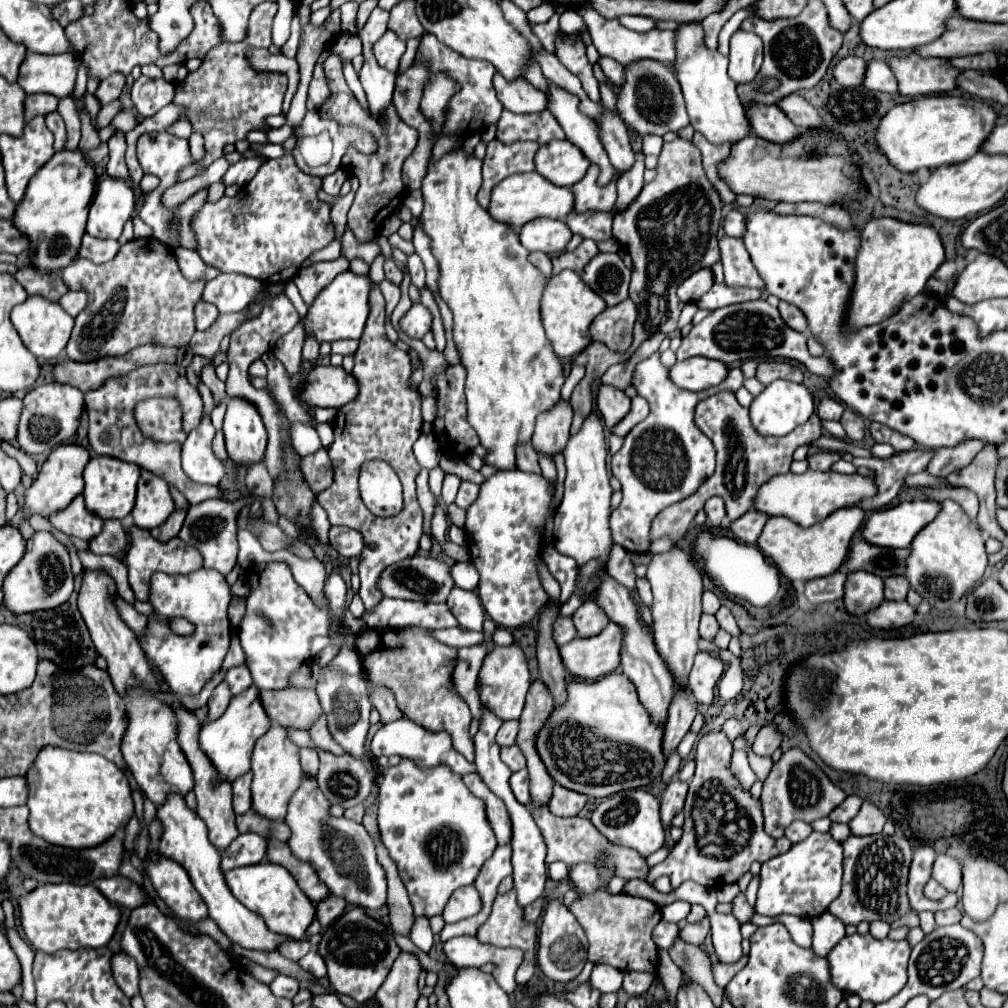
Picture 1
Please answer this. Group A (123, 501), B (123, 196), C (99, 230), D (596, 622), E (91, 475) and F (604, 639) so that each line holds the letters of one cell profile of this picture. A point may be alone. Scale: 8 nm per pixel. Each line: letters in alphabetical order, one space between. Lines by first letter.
A E
B C
D
F

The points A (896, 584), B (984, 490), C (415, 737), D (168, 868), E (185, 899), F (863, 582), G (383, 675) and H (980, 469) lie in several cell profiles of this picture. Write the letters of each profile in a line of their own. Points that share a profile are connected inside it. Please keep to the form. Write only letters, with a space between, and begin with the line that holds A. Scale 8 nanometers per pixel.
A
B H
C
D E
F
G

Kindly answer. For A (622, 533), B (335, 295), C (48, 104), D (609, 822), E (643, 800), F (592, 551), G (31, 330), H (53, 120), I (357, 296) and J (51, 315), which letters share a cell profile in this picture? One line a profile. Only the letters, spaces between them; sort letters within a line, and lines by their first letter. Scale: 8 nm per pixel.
A
B I
C
D E
F
G J
H

